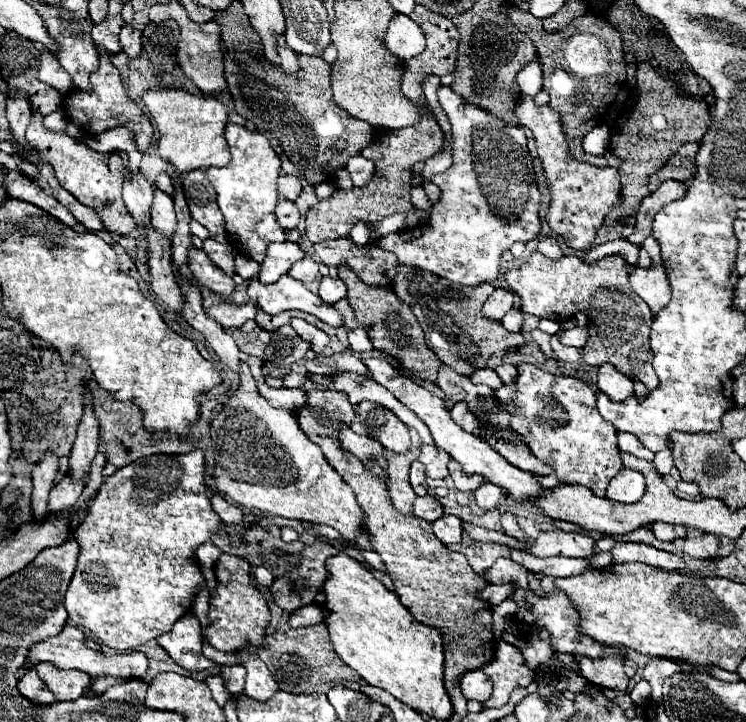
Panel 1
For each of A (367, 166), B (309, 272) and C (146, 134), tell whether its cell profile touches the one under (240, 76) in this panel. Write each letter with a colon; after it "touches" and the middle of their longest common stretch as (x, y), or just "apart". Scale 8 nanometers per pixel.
A: touches (350, 158)
B: apart
C: apart

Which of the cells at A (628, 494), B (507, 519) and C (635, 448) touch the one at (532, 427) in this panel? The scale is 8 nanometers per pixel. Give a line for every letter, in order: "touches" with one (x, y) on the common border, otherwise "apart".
A: touches (611, 479)
B: apart
C: touches (617, 443)

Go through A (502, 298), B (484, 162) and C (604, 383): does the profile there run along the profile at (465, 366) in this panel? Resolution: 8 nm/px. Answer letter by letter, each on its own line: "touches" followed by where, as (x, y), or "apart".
A: touches (481, 309)
B: touches (443, 277)
C: apart

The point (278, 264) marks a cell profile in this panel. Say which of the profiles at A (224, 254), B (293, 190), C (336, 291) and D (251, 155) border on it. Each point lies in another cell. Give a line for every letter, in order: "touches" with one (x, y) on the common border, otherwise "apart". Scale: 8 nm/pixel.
A: apart
B: apart
C: apart
D: touches (267, 247)

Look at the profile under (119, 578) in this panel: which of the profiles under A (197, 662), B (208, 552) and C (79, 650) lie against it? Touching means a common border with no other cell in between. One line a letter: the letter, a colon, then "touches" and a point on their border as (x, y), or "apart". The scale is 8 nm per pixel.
A: touches (173, 625)
B: touches (199, 564)
C: touches (82, 629)

